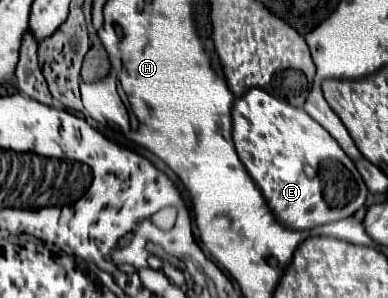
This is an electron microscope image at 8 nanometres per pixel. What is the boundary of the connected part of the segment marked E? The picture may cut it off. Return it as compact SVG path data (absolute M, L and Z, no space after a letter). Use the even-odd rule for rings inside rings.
M252 88L242 98L236 98L232 126L234 146L242 164L260 188L276 220L286 228L310 230L354 216L364 206L368 188L356 164L302 108L290 106L262 88ZM304 164L316 170L314 178L304 174Z

